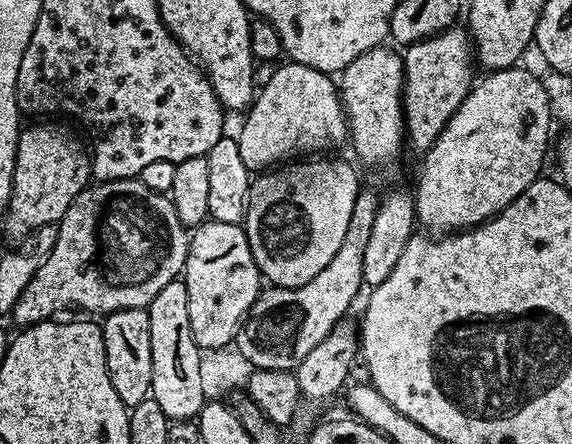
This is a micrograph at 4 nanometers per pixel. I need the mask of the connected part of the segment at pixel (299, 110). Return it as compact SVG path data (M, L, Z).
M283 62L276 67L273 78L258 89L243 118L237 139L241 162L245 162L252 174L296 158L330 153L327 152L330 148L337 147L342 140L344 143L349 136L347 115L343 112L336 81L326 72L313 70L313 66L294 62Z

